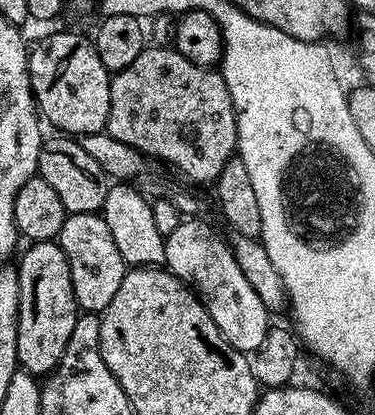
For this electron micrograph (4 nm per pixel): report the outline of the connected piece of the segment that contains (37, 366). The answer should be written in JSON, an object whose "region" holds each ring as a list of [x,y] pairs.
{"region":[[[57,240],[36,241],[25,247],[21,250],[22,258],[20,253],[16,261],[20,279],[16,351],[19,366],[42,379],[60,363],[80,310],[72,291],[72,271],[68,271],[68,259]]]}

